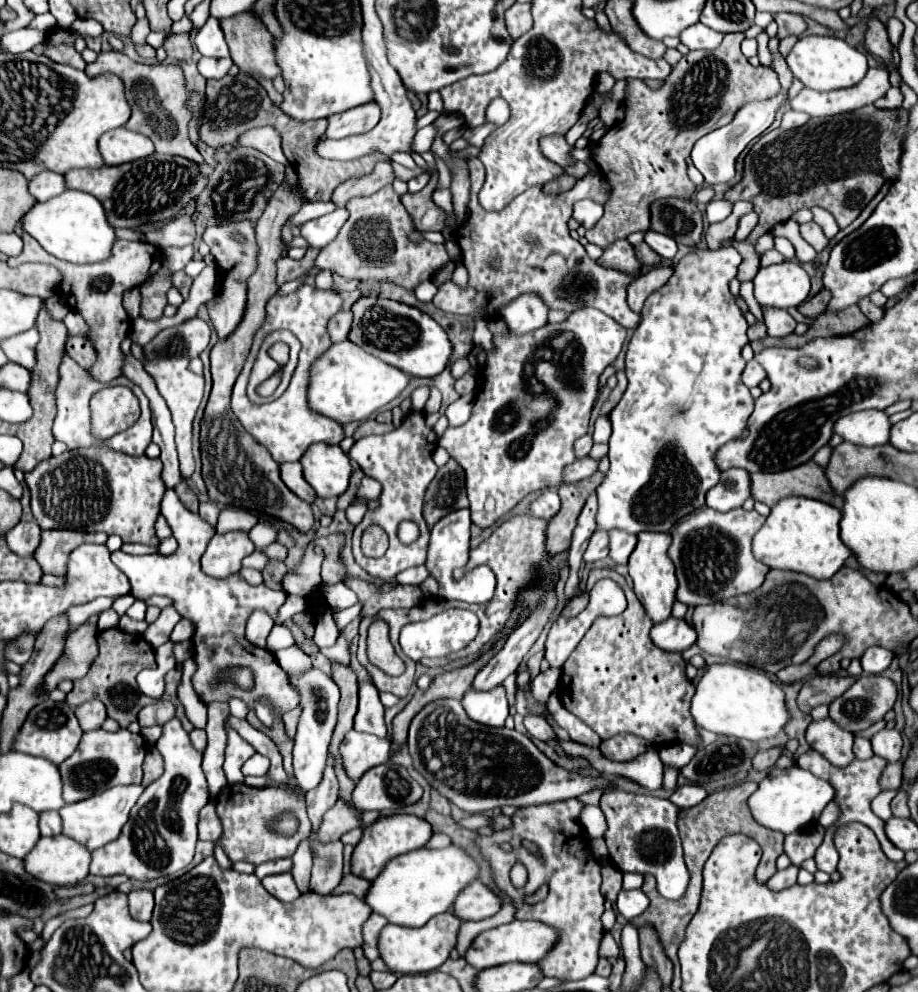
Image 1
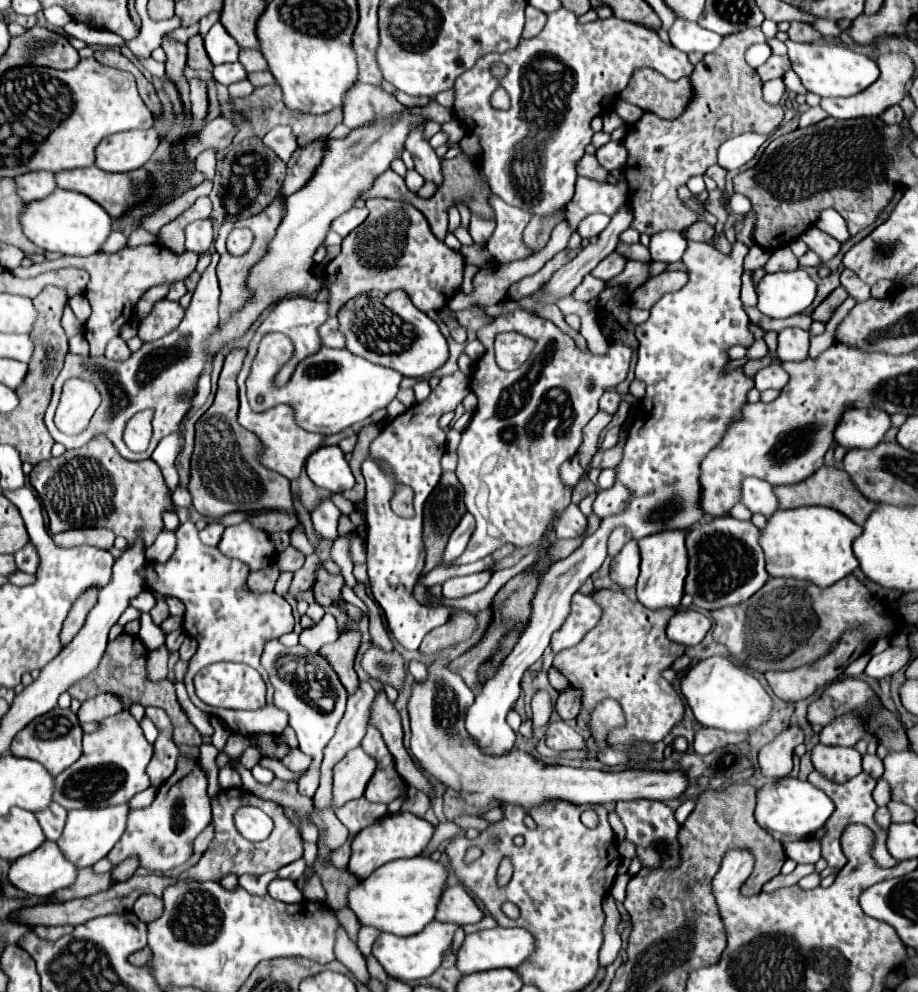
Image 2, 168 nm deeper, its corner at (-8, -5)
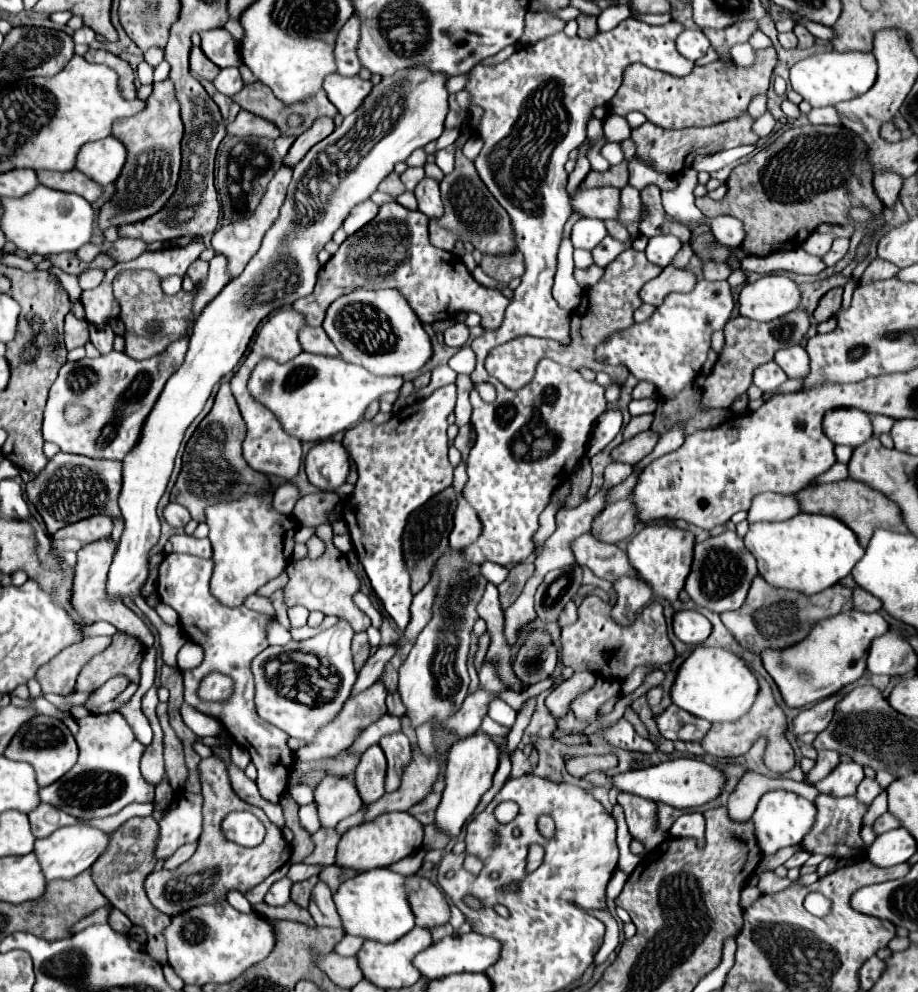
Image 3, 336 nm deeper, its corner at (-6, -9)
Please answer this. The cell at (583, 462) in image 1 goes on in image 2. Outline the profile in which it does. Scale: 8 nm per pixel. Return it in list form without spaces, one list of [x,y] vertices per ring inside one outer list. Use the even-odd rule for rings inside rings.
[[[615,445],[607,451],[599,449],[591,459],[589,469],[609,469],[609,467],[615,467],[619,461],[621,461],[621,445]]]

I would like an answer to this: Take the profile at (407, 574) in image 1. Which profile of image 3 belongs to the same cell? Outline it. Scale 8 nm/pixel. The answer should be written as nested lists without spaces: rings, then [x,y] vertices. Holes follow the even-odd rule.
[[[483,563],[481,569],[483,569],[483,575],[485,575],[493,585],[503,583],[503,581],[507,579],[507,575],[509,575],[509,569],[507,569],[507,567],[501,567],[501,565],[497,565],[497,563]]]

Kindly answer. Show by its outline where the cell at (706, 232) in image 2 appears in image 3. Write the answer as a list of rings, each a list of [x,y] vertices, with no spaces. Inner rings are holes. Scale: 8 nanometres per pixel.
[[[705,261],[705,279],[707,281],[725,281],[729,277],[731,269],[725,263],[715,263],[715,261]]]

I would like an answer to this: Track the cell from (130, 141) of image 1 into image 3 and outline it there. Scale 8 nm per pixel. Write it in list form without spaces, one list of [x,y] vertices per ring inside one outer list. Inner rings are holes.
[[[105,137],[101,141],[91,141],[81,147],[77,155],[75,169],[99,185],[111,185],[125,163],[125,147],[115,137]]]

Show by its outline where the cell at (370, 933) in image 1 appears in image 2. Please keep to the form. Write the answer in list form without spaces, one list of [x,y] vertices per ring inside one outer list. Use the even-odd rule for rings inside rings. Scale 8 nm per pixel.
[[[361,927],[361,931],[359,931],[359,951],[365,955],[365,957],[369,957],[371,955],[371,947],[373,947],[373,943],[375,943],[375,939],[379,937],[379,929],[375,929],[375,927]]]

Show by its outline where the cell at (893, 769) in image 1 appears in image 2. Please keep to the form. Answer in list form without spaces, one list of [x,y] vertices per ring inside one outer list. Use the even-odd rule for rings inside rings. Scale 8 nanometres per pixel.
[[[879,779],[877,781],[877,787],[875,787],[875,791],[873,791],[873,799],[875,799],[875,803],[881,807],[881,805],[887,805],[889,801],[891,801],[891,797],[889,797],[889,785],[887,785],[887,781],[885,779]]]

